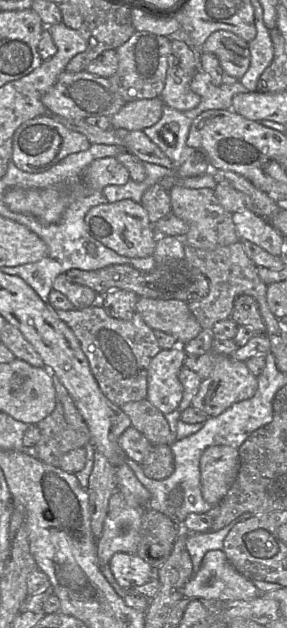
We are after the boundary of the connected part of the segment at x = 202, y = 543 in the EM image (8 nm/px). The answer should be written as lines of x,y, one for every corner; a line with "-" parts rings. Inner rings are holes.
249,512
243,513
218,531
191,533
188,535
186,539
186,548
192,560
193,575
199,571
205,554
210,550
223,550
225,537
232,527
236,523
250,518
252,515
253,514

